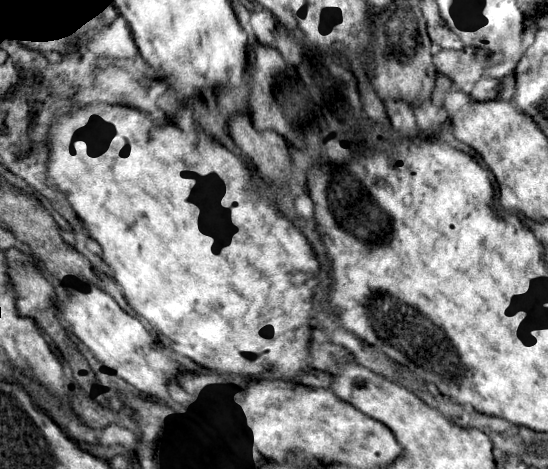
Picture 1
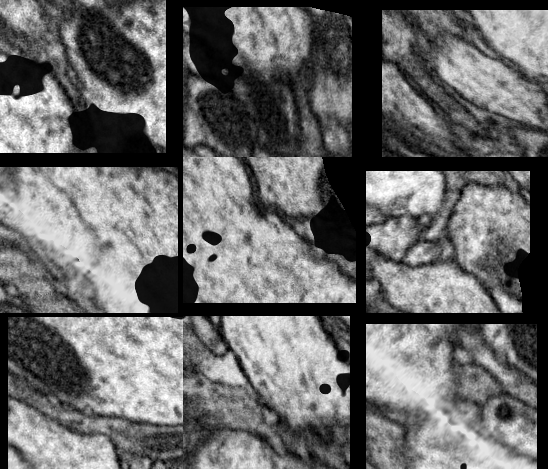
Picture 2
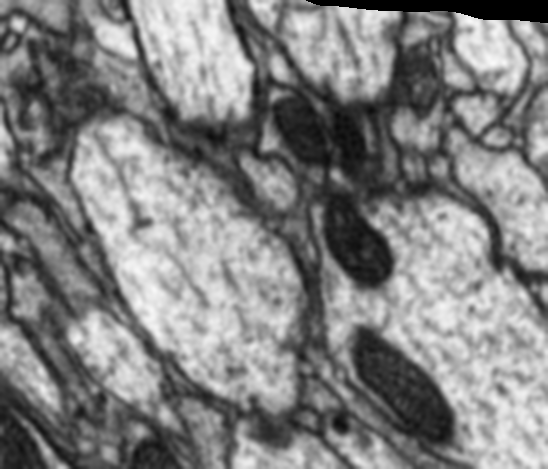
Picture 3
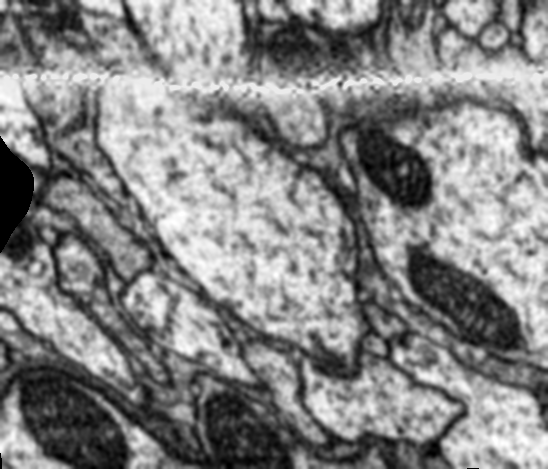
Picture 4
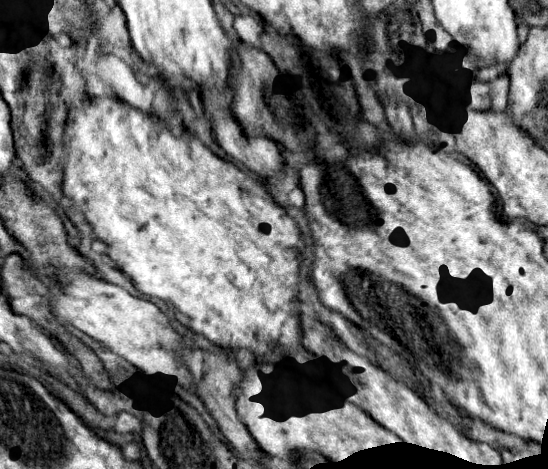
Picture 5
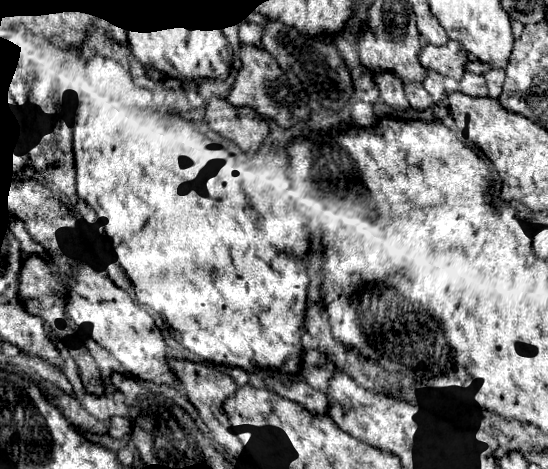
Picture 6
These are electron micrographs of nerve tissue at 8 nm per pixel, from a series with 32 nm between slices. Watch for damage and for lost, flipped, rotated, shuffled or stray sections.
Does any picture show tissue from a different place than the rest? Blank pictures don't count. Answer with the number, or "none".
none

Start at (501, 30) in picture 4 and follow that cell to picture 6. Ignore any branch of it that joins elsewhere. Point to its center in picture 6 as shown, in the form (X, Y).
(472, 85)

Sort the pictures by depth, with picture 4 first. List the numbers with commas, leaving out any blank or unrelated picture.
4, 3, 2, 1, 5, 6

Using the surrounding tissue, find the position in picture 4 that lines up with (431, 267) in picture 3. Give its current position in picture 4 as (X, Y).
(467, 173)

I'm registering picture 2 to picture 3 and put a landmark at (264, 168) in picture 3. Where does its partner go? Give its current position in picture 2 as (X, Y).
(11, 2)

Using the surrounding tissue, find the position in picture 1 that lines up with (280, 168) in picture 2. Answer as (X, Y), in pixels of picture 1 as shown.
(524, 171)

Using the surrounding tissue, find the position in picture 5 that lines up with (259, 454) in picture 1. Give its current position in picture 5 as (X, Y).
(263, 451)

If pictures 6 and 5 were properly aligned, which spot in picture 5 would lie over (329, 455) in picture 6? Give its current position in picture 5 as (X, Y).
(333, 424)

